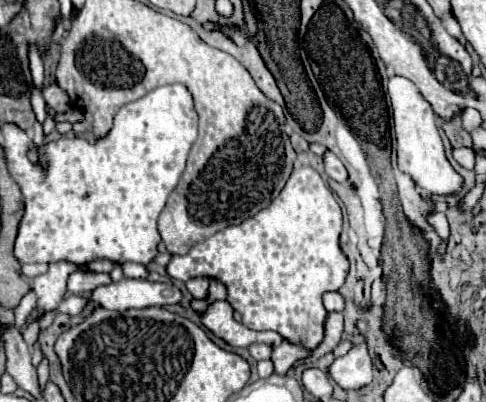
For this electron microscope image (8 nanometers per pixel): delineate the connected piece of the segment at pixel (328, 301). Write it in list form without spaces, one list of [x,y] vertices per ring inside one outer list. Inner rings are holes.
[[[326,292],[322,296],[322,300],[324,300],[324,306],[326,306],[328,312],[332,312],[332,310],[340,312],[344,308],[344,300],[342,300],[342,296],[338,292]]]

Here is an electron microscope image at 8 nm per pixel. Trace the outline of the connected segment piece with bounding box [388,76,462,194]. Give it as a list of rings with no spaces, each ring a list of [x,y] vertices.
[[[404,76],[388,78],[388,94],[392,100],[392,110],[394,110],[398,168],[410,174],[414,182],[430,194],[456,194],[462,188],[462,178],[444,156],[444,146],[438,134],[432,106],[420,96],[418,88]]]

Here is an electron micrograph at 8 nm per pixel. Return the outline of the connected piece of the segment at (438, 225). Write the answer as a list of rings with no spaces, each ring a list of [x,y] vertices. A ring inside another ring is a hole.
[[[444,202],[436,204],[436,210],[430,214],[428,220],[442,238],[448,238],[448,222],[446,222],[446,216],[444,216]]]

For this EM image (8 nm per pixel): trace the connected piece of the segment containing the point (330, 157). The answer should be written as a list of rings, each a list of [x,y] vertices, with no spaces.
[[[326,152],[324,154],[324,170],[326,170],[326,174],[330,178],[334,178],[338,182],[344,182],[346,180],[346,168],[344,168],[344,164],[332,152]]]

